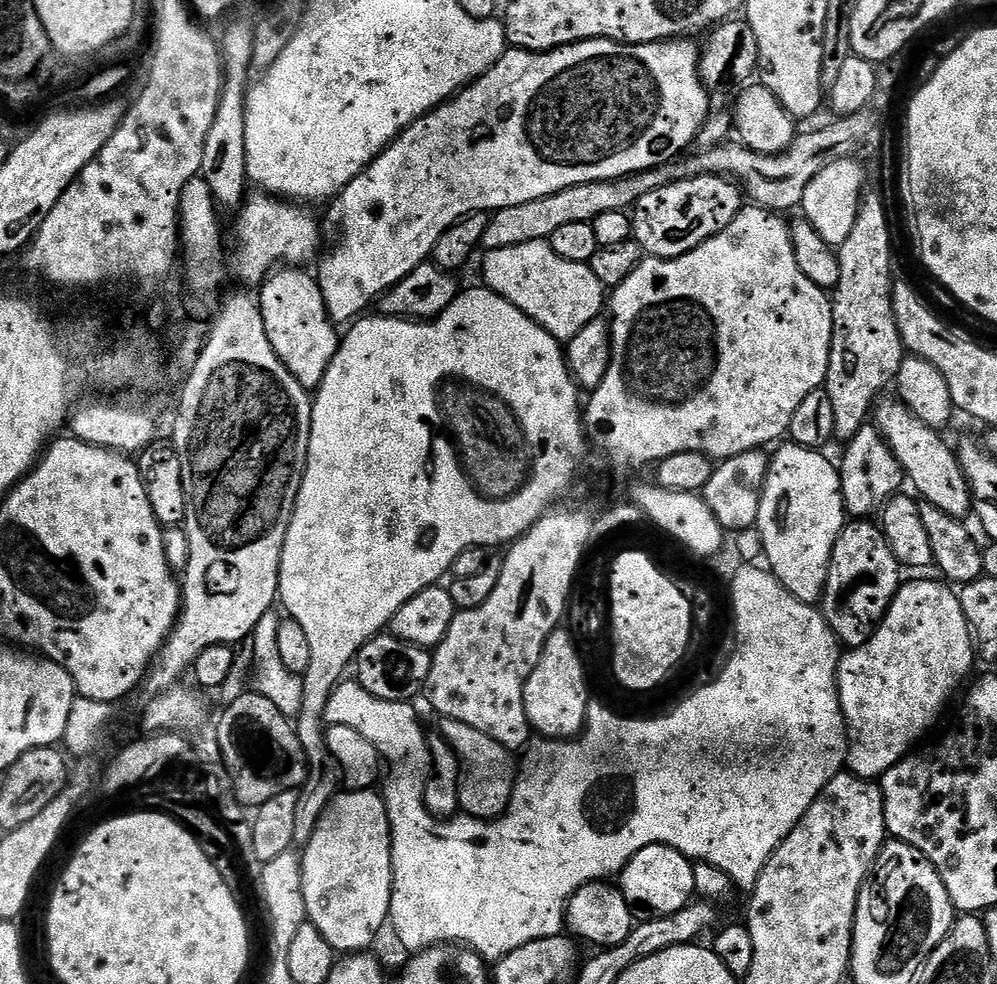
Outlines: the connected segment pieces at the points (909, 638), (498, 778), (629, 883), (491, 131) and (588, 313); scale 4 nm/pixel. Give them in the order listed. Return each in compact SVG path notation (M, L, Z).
M939 579L936 580L912 580L909 584L908 581L901 583L900 589L898 589L895 598L892 600L892 605L888 607L888 612L884 615L884 619L876 625L876 633L862 646L845 651L841 655L840 668L836 671L836 687L840 690L840 710L846 725L846 736L850 741L846 748L849 764L847 764L847 767L852 775L860 776L863 780L875 781L883 776L886 770L890 770L900 759L913 751L914 745L912 743L939 718L940 711L948 704L948 699L960 687L962 687L961 689L965 687L964 679L971 674L972 663L977 663L976 645L972 642L972 632L968 629L966 614L962 614L962 602L959 595L947 583L941 582Z
M445 719L444 725L438 728L439 735L452 748L458 761L458 787L460 789L460 812L466 816L472 816L475 820L494 820L504 815L508 803L512 797L512 785L514 772L508 769L508 760L505 749L500 747L494 738L490 738L482 730L474 730L472 726L466 726L464 722Z
M655 844L646 846L646 850L638 850L638 854L630 858L618 877L620 893L626 898L633 917L637 921L666 918L678 914L678 910L693 903L696 887L692 865L693 861L670 846Z
M688 38L678 40L659 40L653 44L619 44L616 40L583 40L577 44L567 44L553 52L527 52L521 48L509 47L502 58L487 72L473 80L466 88L461 88L451 100L418 118L405 128L362 174L358 174L345 187L339 196L331 201L328 212L328 228L332 231L332 249L323 253L319 261L318 279L322 298L326 302L328 318L337 326L355 321L368 307L375 305L385 292L389 292L406 274L431 257L434 246L450 226L454 226L466 216L477 212L491 213L506 206L522 206L550 194L558 194L579 184L593 184L603 180L622 180L635 176L637 172L650 172L662 168L677 158L683 157L691 144L697 143L700 131L704 129L710 115L708 99L710 93L700 80L701 49L692 45Z
M548 240L506 246L506 250L494 250L485 257L483 287L506 298L558 341L574 338L582 326L601 319L600 311L605 311L606 289L598 282L591 264L558 258Z

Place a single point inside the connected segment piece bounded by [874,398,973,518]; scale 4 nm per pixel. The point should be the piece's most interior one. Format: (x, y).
(930, 464)

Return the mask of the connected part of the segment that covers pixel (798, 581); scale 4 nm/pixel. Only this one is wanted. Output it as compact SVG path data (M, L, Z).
M784 443L775 449L776 456L774 452L768 466L768 477L760 495L756 528L762 534L763 559L772 575L780 579L782 586L786 586L786 590L790 590L794 598L816 606L824 599L824 587L828 581L832 551L846 523L846 509L840 489L840 469L833 461L831 464L823 456L825 454L823 451L803 448L801 444Z

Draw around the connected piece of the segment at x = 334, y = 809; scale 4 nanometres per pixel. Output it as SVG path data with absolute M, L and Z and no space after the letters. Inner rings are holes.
M340 790L333 795L328 801L326 810L322 814L322 818L318 822L318 826L314 830L314 834L310 838L308 845L302 849L303 863L300 865L300 873L302 874L302 894L306 902L306 910L308 911L307 919L322 934L322 938L326 938L326 942L331 948L336 949L340 954L360 954L368 948L376 940L379 934L390 920L392 911L392 831L390 830L390 822L388 821L388 811L384 805L384 797L379 791L347 791Z

